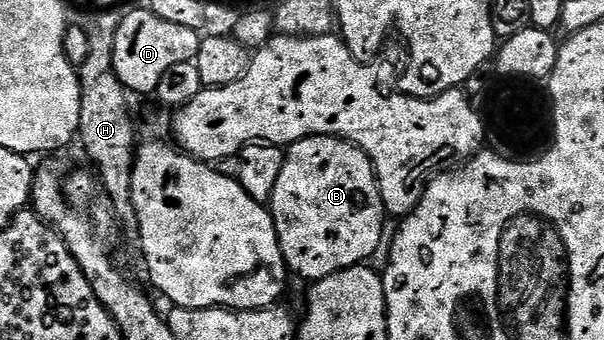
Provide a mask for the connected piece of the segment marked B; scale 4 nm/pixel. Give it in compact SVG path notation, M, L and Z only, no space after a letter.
M311 135L287 148L270 210L289 272L307 281L367 264L386 233L384 198L372 159L361 147L332 135Z

